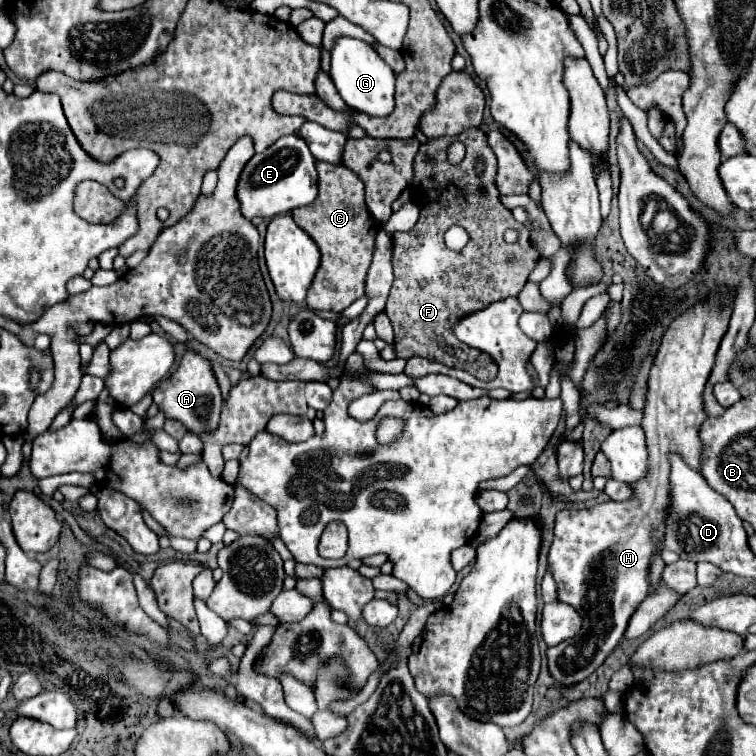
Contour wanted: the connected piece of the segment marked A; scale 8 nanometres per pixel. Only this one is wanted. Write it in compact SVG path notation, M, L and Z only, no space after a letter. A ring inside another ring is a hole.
M187 349L185 357L181 359L179 369L155 387L153 401L159 407L159 411L165 413L167 419L179 421L181 425L185 425L185 429L189 433L195 433L195 435L211 433L219 425L219 415L221 415L219 385L213 377L213 371L211 371L207 359L203 359L199 353L195 353L191 349Z

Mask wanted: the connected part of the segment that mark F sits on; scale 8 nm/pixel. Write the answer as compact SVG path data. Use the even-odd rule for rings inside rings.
M467 129L457 137L439 137L421 145L415 157L417 181L421 181L421 177L443 177L443 181L451 179L443 183L439 187L439 195L429 199L421 209L417 225L399 235L399 243L407 243L407 247L397 247L397 233L393 235L395 281L385 313L395 329L393 347L397 357L425 357L445 363L447 367L463 369L481 381L491 381L497 375L497 363L487 353L461 343L451 331L459 319L481 311L499 299L517 295L541 257L531 245L529 231L523 225L517 225L513 213L501 205L500 193L495 185L496 172L497 159L487 145L485 133L479 129ZM455 139L467 149L465 159L459 165L451 165L447 159L447 149ZM479 159L483 161L481 175L475 170ZM449 225L461 225L469 233L469 241L461 251L451 251L443 241ZM509 227L519 231L519 241L513 245L503 241L503 233ZM437 337L445 337L445 341L455 349L455 357L447 357L447 353L441 351Z

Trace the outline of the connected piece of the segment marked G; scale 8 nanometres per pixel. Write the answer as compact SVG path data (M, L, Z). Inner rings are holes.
M351 37L337 39L331 51L331 79L343 101L365 115L387 117L395 109L395 73L367 43Z

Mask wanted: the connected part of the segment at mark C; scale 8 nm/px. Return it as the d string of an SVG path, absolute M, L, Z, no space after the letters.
M323 161L317 163L317 171L319 171L319 197L311 205L299 207L293 211L295 223L313 237L313 241L319 245L319 251L321 251L321 267L307 293L307 305L315 311L341 313L355 299L365 295L365 279L373 261L375 237L381 227L379 223L375 223L375 219L371 219L371 213L367 211L367 205L365 205L365 185L361 179L357 179L353 171L349 171L345 165L333 165L333 163L323 163Z

